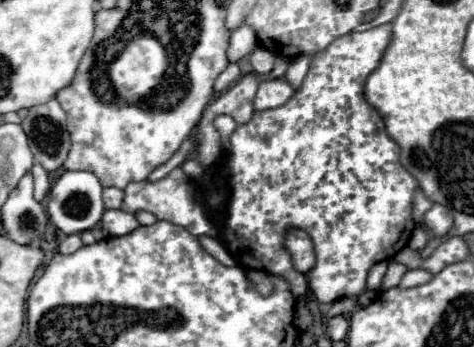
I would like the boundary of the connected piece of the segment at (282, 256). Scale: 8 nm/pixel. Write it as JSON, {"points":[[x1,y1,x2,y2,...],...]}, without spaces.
{"points":[[383,23,383,25,377,25,373,29,367,29,367,31,355,31,355,33,347,33,339,39,335,39,335,43,331,43,325,51,317,53,313,59,311,59,311,69,299,89,299,93,293,93,293,97,277,107,277,109,265,109,265,111,255,111,253,119,245,125,239,125,233,135,231,135,231,155,225,159,223,167,221,167,221,173,217,173,217,177,225,179,227,183,227,191,229,191,229,205,225,207,225,213,219,215,217,223,215,223,215,217,207,215,207,207,203,203,203,191,197,183,193,183,185,173,183,169,173,169,167,177,159,179,159,181,139,181,139,183,129,183,127,189,125,189,125,199,123,199,123,207,121,211,125,213,139,213,139,211,149,211,153,213,157,219,161,221,169,221,169,223,175,223,179,227,185,227,187,231,191,231,191,235,209,235,209,237,215,237,219,239,227,251,233,255,233,259,237,261,239,267,245,267,245,269,261,269,261,271,267,271,267,273,273,273,273,275,281,275,285,279,289,279,291,283,291,291,295,297,299,297,299,273,293,269,291,265,291,259,283,247,283,239,285,239,285,231,289,227,297,227,297,229,303,229,307,231,307,235,311,237,313,245,315,245,315,257,317,257,317,263,315,267,307,273,307,287,311,289,313,285,313,295,317,297,319,303,333,303,333,301,339,301,341,297,355,297,355,295,361,295,365,291,365,281,367,281,367,273,369,269,379,263,379,261,385,261,385,259,393,259,397,255,399,249,403,249,407,245,407,239,409,239,409,233,413,231,413,197,415,197,415,191,419,189,419,183,417,179,399,163,399,151,397,151,397,143,391,141,383,129,383,123,381,123,381,115,365,101,363,97,363,83,367,79,367,75,379,65,381,61,381,55,385,51,385,47,389,45,391,41,391,23]]}

